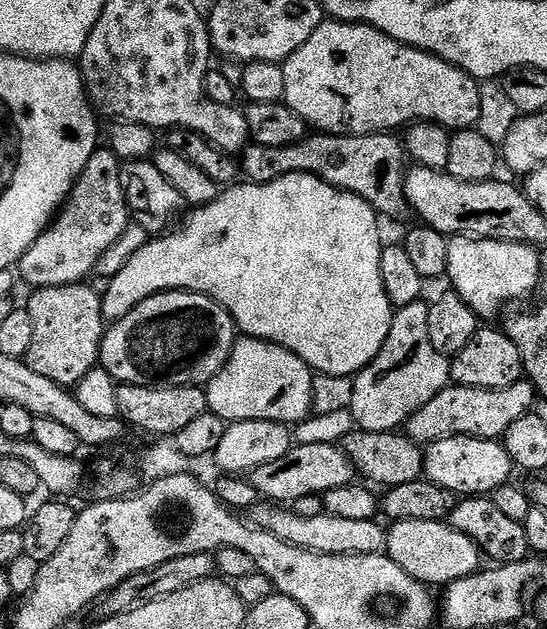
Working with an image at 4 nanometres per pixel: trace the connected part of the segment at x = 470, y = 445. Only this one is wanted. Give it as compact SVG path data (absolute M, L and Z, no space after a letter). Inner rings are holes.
M455 436L447 440L435 440L424 447L424 452L424 477L458 496L492 495L494 490L506 485L512 479L509 477L515 474L515 467L504 445L491 438Z

